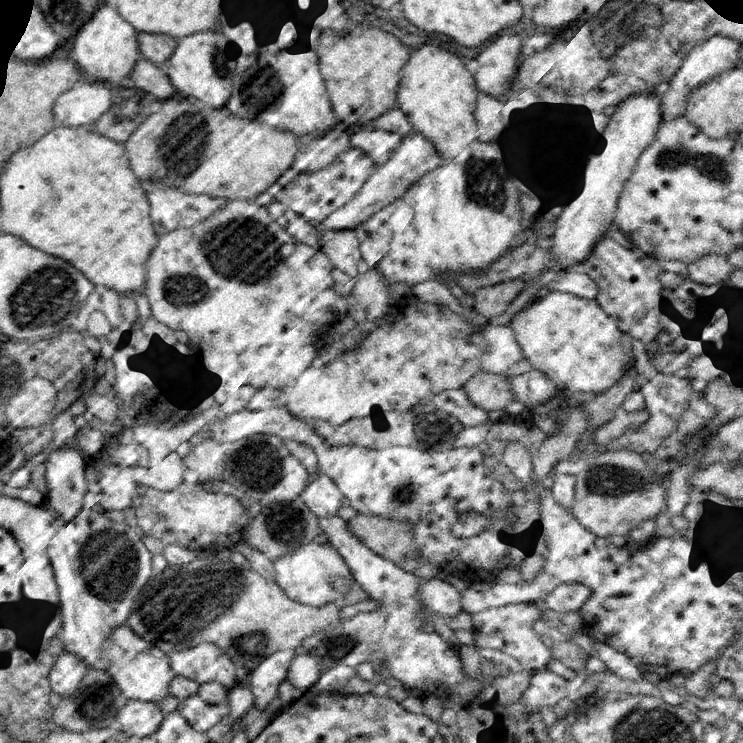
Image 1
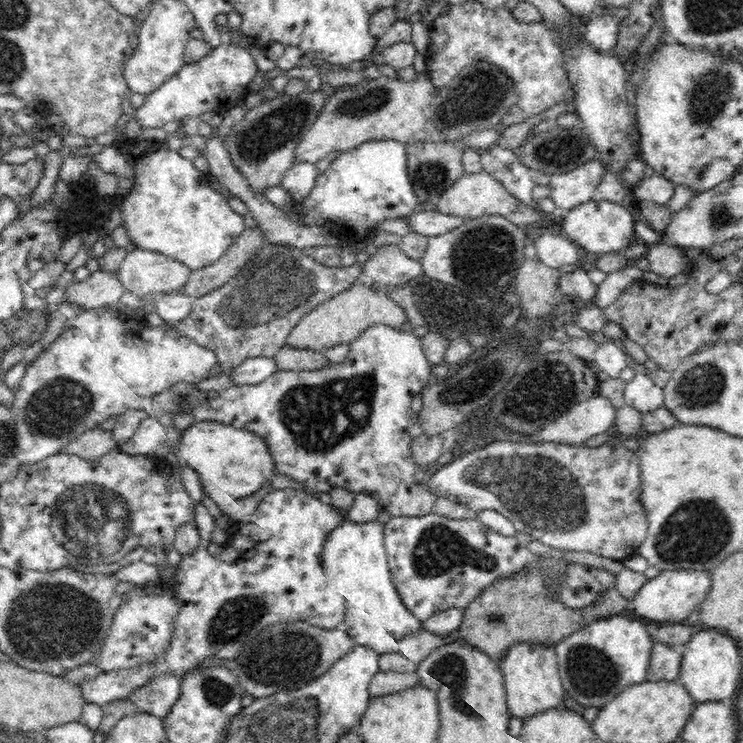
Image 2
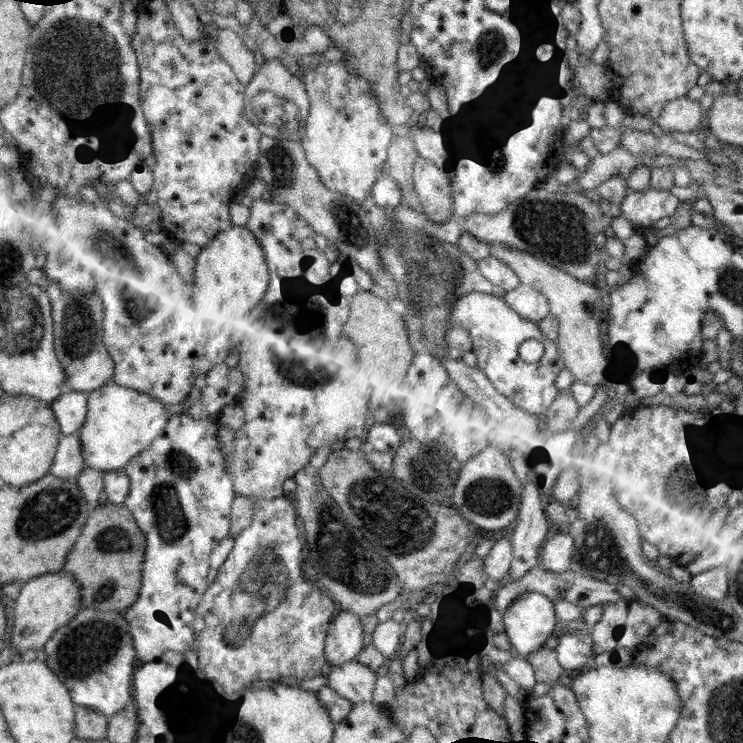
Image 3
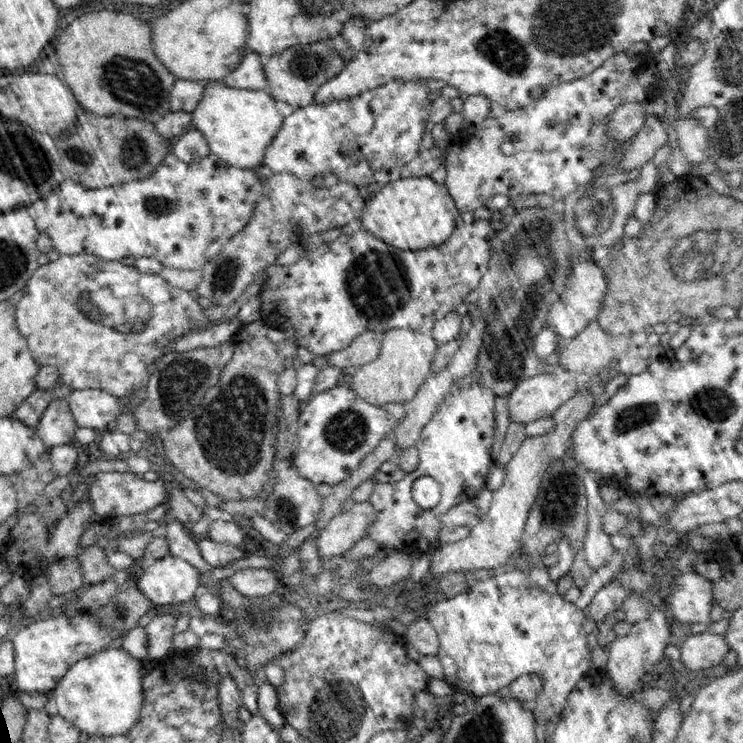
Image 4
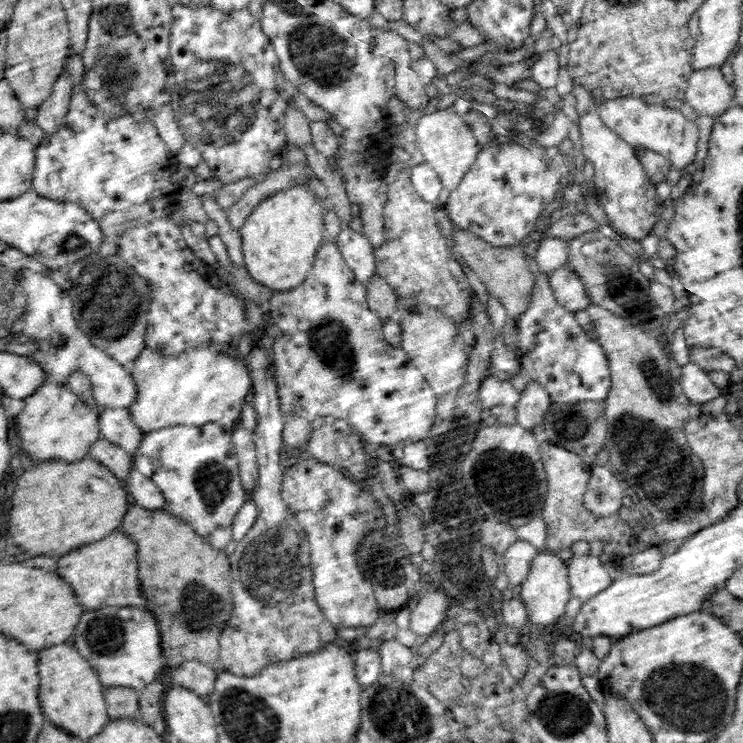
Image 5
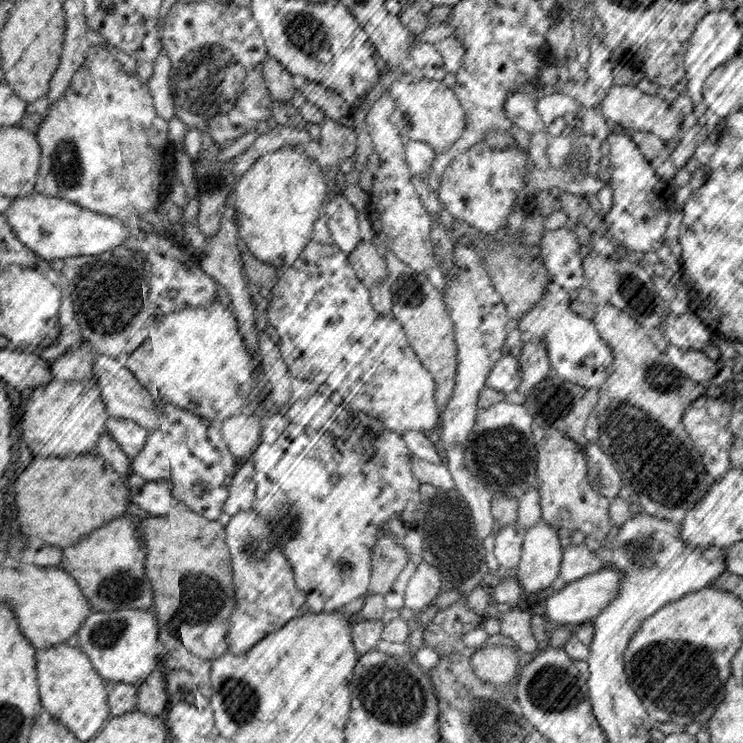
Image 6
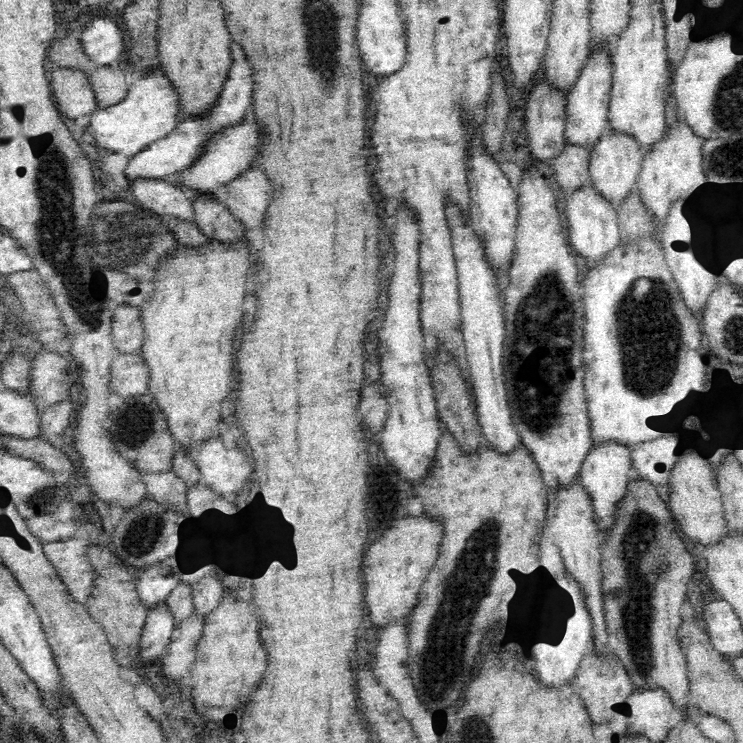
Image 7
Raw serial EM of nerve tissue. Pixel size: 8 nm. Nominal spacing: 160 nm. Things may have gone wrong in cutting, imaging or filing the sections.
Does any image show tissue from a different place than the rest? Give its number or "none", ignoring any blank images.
7

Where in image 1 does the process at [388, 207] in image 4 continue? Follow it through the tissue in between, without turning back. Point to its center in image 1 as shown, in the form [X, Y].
[569, 338]

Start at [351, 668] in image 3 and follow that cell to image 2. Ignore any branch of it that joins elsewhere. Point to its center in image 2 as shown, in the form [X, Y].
[640, 393]

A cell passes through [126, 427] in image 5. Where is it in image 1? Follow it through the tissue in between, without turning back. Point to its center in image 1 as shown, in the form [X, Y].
[379, 145]

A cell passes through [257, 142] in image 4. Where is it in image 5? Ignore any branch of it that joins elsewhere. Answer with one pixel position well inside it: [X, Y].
[199, 387]

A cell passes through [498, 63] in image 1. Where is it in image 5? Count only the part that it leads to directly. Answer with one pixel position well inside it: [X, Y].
[20, 377]

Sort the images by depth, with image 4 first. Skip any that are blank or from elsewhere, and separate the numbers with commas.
4, 3, 2, 5, 6, 1

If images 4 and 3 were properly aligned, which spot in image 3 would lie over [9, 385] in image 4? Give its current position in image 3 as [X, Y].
[293, 728]

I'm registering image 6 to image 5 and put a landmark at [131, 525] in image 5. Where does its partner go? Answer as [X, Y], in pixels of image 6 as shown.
[122, 529]

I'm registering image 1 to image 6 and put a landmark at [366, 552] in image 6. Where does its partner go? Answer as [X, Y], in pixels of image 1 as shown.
[182, 315]

